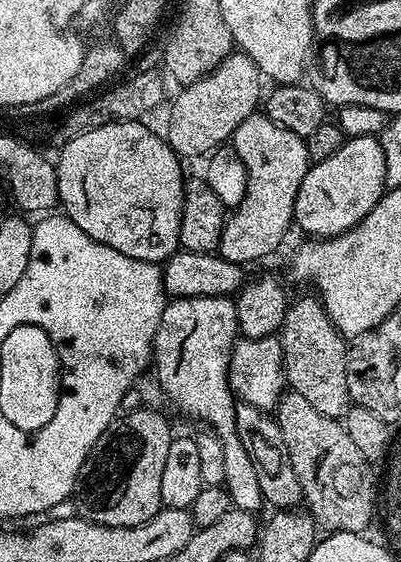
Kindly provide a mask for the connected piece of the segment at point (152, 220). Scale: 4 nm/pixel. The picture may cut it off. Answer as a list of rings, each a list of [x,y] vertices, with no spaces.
[[[140,120],[113,121],[106,126],[83,131],[78,138],[60,146],[57,166],[57,199],[64,216],[87,231],[91,239],[127,255],[131,259],[164,263],[178,252],[179,227],[185,206],[186,174],[181,174],[182,158],[160,132],[152,133]]]

